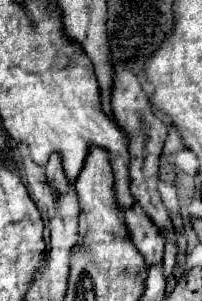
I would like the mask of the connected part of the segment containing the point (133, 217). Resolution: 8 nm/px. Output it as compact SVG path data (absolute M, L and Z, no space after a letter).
M136 206L128 208L124 212L128 232L132 236L132 242L140 250L140 254L146 258L146 264L158 264L164 254L164 236L160 234L160 228L150 220L148 214L138 212Z

